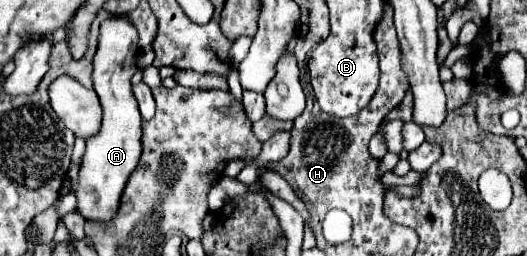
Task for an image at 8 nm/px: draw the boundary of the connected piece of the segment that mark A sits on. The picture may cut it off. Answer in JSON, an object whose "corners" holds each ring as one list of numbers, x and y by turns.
{"corners":[[111,18,103,22,93,66,93,88,103,106,103,122,99,134,87,138,87,150,81,160,75,196,77,210,85,220,109,224,119,210,119,198,127,186,127,178,139,164,143,150,141,114,131,92,131,76,137,72,137,30,131,22,125,18]]}

